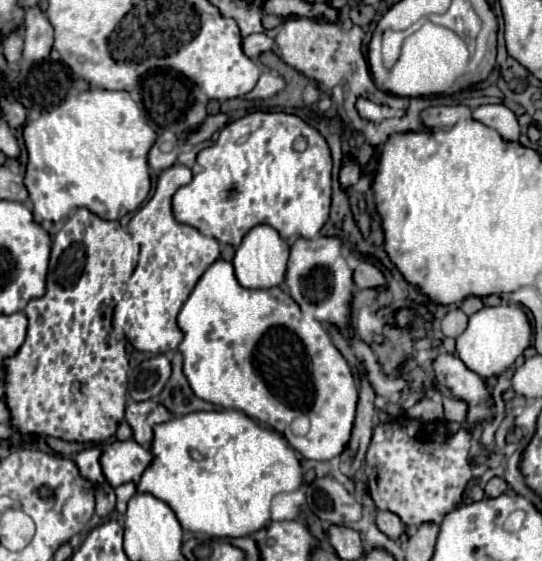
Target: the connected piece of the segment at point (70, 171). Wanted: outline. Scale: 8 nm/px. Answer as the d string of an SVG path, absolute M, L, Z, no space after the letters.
M83 91L69 97L53 111L43 113L37 121L27 121L23 127L27 149L23 181L29 191L29 201L33 203L33 221L59 223L77 207L87 207L101 219L121 219L129 211L135 211L151 189L147 151L155 143L155 137L143 105L133 101L127 91Z

